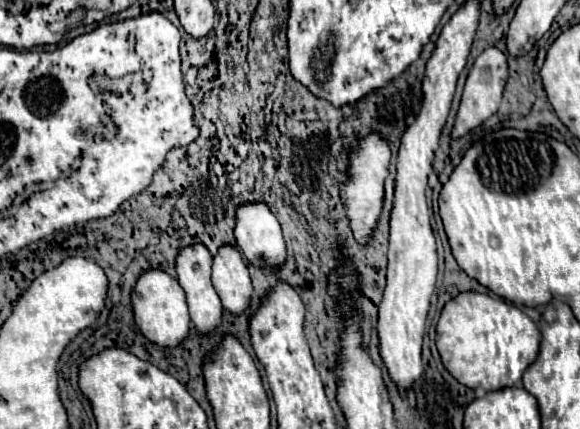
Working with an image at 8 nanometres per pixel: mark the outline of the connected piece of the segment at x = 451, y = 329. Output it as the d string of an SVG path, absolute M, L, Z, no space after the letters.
M463 292L453 300L449 300L437 322L437 350L441 354L443 366L451 372L455 380L459 380L463 386L473 390L483 388L491 392L491 390L517 386L521 382L523 372L535 362L539 354L539 342L541 342L541 332L525 312L521 312L511 302L479 292Z

